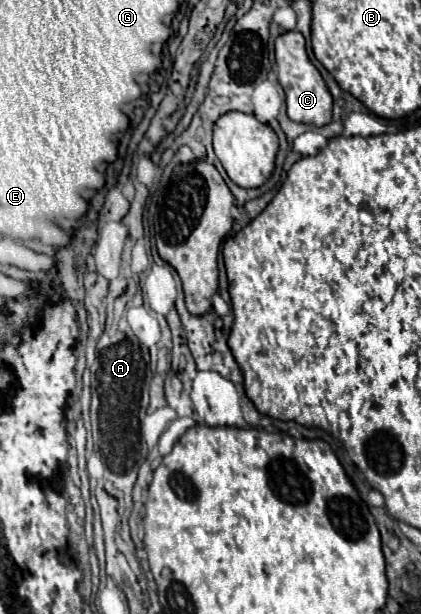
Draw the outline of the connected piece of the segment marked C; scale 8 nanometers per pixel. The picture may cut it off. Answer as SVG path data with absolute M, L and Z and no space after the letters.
M285 31L275 39L275 61L279 67L279 83L285 89L287 95L287 115L295 123L305 125L327 125L331 121L331 107L333 99L331 93L321 77L321 73L315 69L315 65L307 57L305 39L299 31Z

